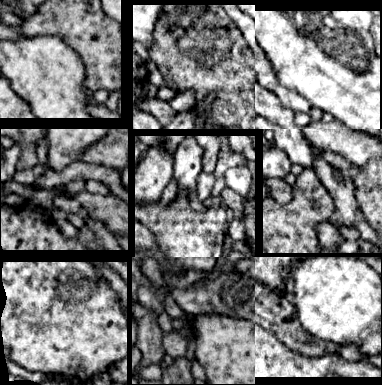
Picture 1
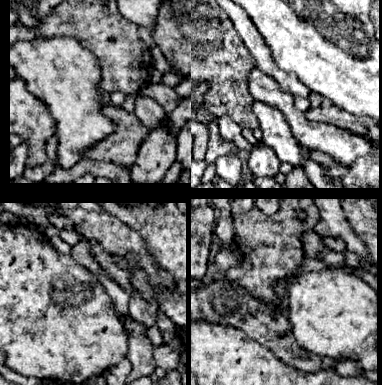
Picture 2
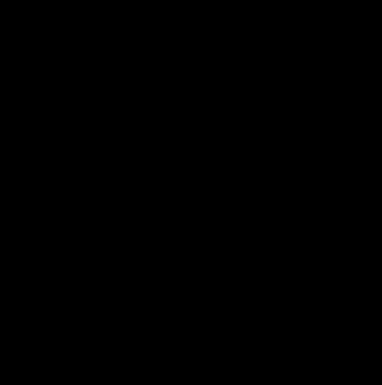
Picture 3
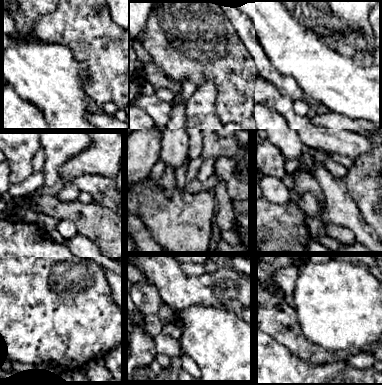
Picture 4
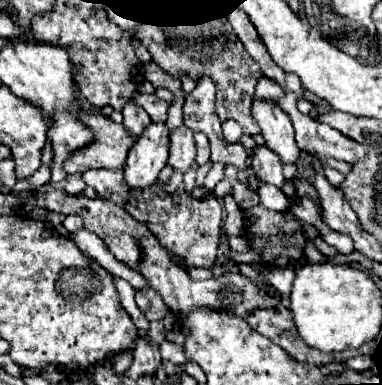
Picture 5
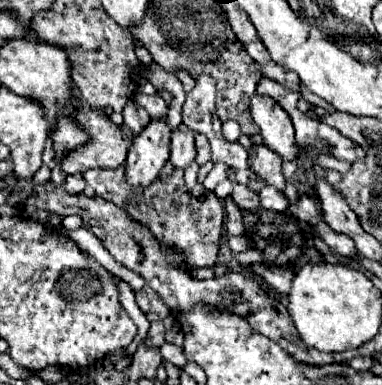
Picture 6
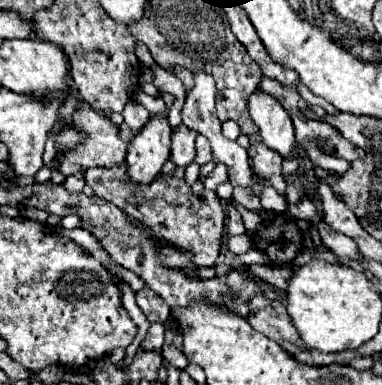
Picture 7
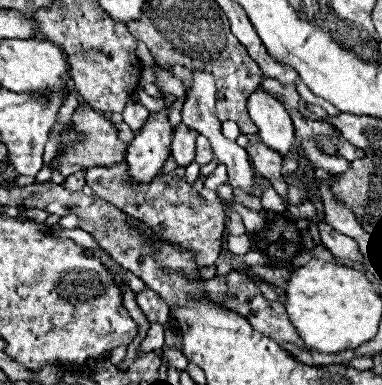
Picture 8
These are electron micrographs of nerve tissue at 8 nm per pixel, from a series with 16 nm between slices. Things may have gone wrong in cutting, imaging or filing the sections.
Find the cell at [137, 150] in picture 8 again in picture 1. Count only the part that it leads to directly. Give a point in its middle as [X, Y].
[153, 175]

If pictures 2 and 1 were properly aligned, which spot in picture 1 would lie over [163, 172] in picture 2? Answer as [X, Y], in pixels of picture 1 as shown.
[160, 189]

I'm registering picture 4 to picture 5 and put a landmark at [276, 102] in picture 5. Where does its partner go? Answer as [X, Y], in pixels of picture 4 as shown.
[273, 104]

